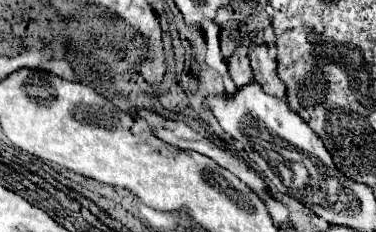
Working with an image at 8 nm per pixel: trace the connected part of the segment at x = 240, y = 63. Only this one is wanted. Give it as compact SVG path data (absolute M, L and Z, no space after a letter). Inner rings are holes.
M236 47L236 51L230 55L228 59L228 73L232 77L232 81L242 87L250 81L254 81L254 75L252 75L252 69L250 69L250 61L246 57L246 47Z

